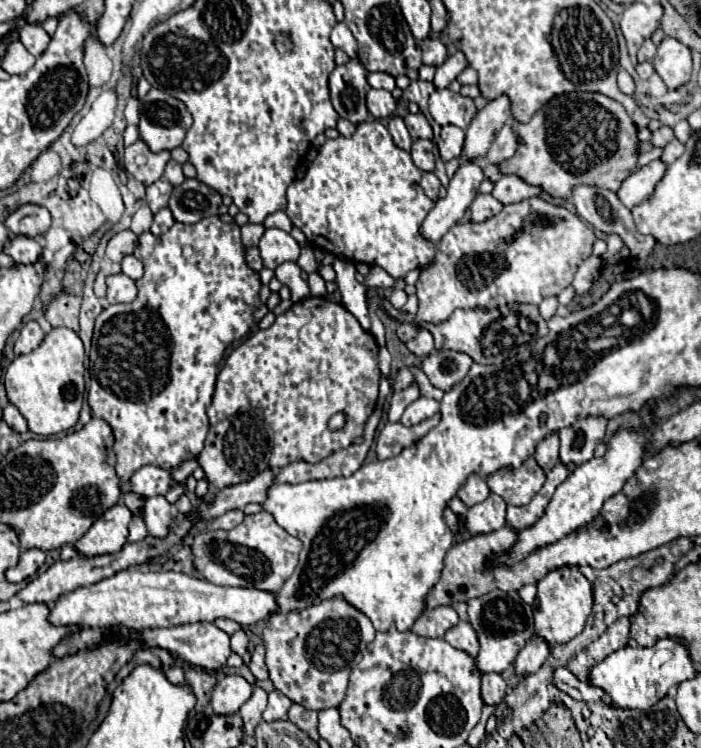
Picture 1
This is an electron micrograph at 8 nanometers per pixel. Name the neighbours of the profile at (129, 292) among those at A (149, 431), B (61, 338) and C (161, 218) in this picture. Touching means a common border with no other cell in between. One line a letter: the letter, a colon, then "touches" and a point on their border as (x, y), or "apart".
A: touches (127, 302)
B: apart
C: apart

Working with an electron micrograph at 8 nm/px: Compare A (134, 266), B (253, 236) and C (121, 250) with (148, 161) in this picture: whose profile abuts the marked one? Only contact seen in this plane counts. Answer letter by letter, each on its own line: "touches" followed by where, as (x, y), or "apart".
A: apart
B: apart
C: apart

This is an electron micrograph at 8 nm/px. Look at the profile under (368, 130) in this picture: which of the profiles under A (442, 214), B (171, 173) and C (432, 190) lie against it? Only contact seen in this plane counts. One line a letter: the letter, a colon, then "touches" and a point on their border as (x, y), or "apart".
A: touches (422, 223)
B: apart
C: touches (424, 190)

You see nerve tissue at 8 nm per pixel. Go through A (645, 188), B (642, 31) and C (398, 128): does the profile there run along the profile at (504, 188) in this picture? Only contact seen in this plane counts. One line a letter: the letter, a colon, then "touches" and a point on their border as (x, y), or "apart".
A: apart
B: apart
C: apart

